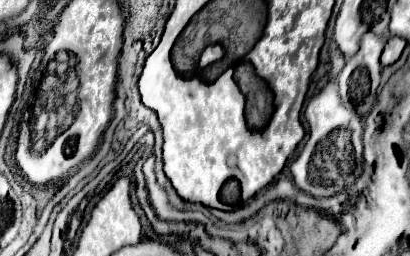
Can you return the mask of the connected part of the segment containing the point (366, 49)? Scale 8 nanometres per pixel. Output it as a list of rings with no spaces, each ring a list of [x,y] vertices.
[[[365,35],[365,39],[361,39],[361,47],[359,47],[357,55],[353,55],[345,63],[343,71],[337,77],[337,81],[339,81],[339,85],[341,85],[341,89],[345,93],[349,93],[347,85],[349,85],[351,73],[355,69],[367,69],[367,73],[369,73],[369,89],[371,89],[371,93],[375,93],[375,89],[379,85],[379,79],[381,79],[379,55],[381,55],[383,47],[385,47],[385,39],[379,37],[379,35]]]

